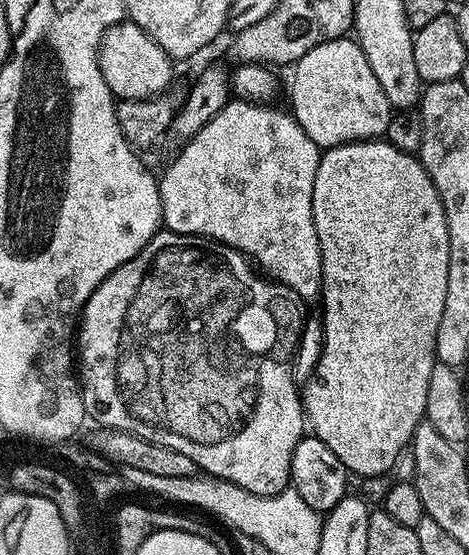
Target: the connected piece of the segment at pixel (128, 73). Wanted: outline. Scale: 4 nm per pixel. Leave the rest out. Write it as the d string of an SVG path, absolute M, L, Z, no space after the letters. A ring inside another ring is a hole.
M115 24L100 45L100 69L113 97L121 100L151 100L159 97L172 80L173 61L137 24Z

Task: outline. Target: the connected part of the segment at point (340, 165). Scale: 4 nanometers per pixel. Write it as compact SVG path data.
M384 138L358 140L327 149L320 157L318 174L314 174L314 198L312 199L314 226L318 230L318 242L322 254L322 319L324 322L324 345L318 367L320 380L312 388L302 388L304 408L312 408L306 417L311 431L344 463L349 473L356 472L360 478L391 473L401 459L400 451L409 447L415 428L426 416L426 394L430 386L430 374L436 354L438 322L442 322L442 306L446 306L448 289L448 223L438 190L423 164L413 153L403 152Z

